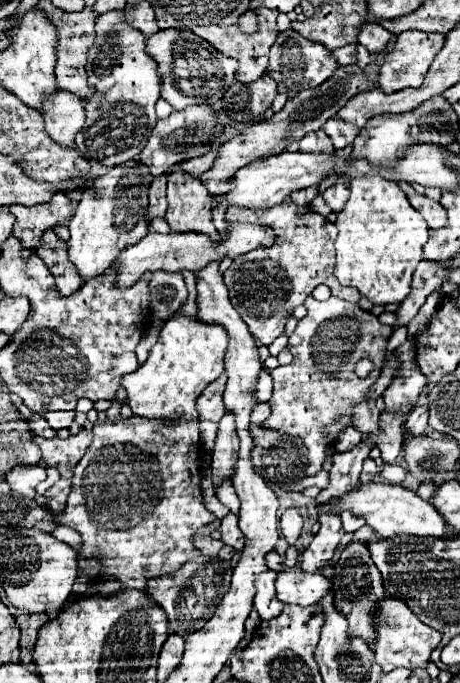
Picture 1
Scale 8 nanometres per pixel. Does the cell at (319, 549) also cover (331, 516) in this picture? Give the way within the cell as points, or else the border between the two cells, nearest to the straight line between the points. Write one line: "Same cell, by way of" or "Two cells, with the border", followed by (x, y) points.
Same cell, by way of (325, 532)

